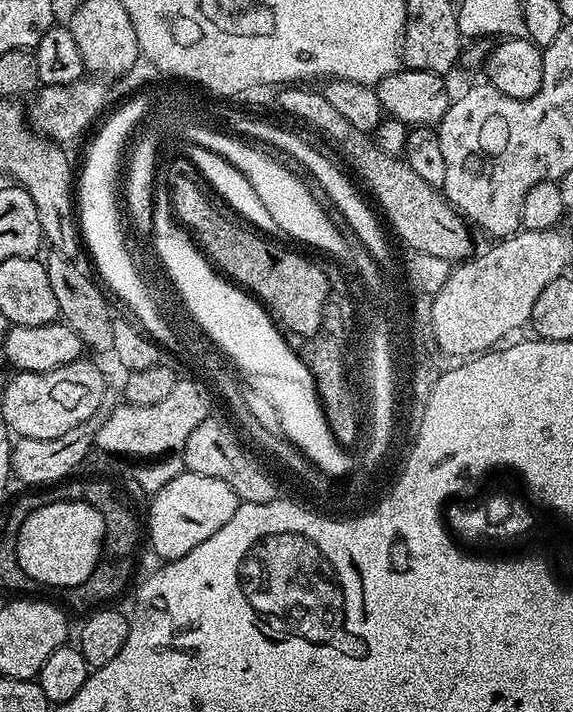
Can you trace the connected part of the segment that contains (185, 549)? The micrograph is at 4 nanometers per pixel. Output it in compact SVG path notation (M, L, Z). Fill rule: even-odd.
M187 470L181 472L178 478L166 482L166 486L154 493L151 500L146 540L152 543L153 550L164 562L190 554L190 550L206 542L210 534L218 534L218 530L222 530L222 526L226 526L226 522L234 518L242 503L234 494L234 490L226 486L226 482Z

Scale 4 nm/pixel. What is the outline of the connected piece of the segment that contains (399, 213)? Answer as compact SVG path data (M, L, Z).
M294 86L291 92L284 92L281 103L307 116L317 127L324 128L328 135L336 140L337 157L344 160L360 175L359 183L372 191L374 199L380 203L383 219L392 223L392 228L412 247L413 253L430 254L434 258L446 258L450 262L464 262L473 255L470 225L451 204L448 203L443 191L435 188L430 182L418 178L414 170L410 170L407 160L399 156L386 154L376 145L369 133L358 130L354 122L342 118L342 114L333 111L319 97L319 91L308 90L306 86Z

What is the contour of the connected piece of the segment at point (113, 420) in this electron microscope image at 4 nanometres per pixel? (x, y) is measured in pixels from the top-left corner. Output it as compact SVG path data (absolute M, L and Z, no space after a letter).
M177 379L170 398L154 402L154 406L134 406L127 402L105 415L102 430L98 430L95 447L104 452L117 452L120 456L160 458L173 450L183 449L186 438L210 415L208 400L196 380Z

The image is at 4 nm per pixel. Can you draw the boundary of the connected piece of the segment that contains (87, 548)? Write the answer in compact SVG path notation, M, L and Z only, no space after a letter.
M60 501L52 505L42 506L41 509L34 510L26 522L18 530L17 536L17 560L22 566L22 570L37 581L40 586L49 584L52 588L65 590L78 586L90 578L90 574L101 563L100 551L106 547L104 538L104 519L94 506L84 504L82 501Z

